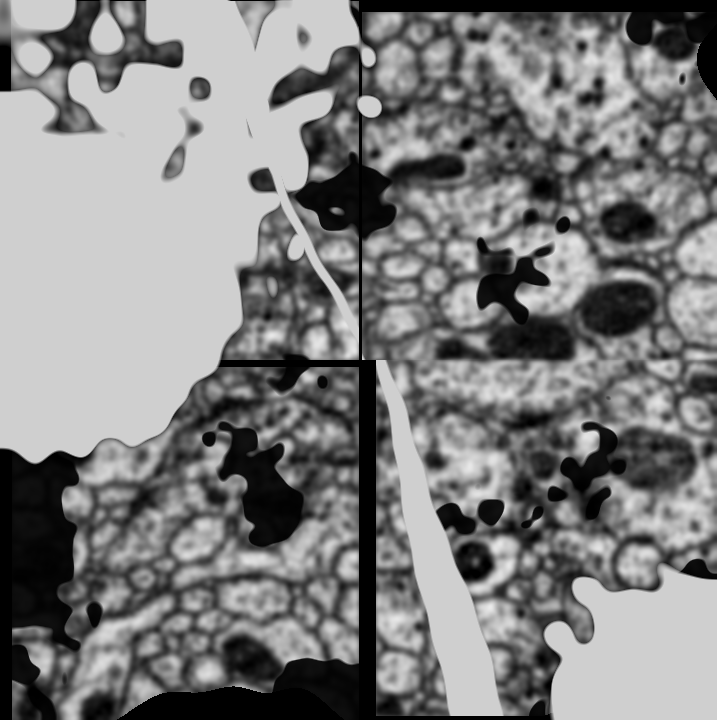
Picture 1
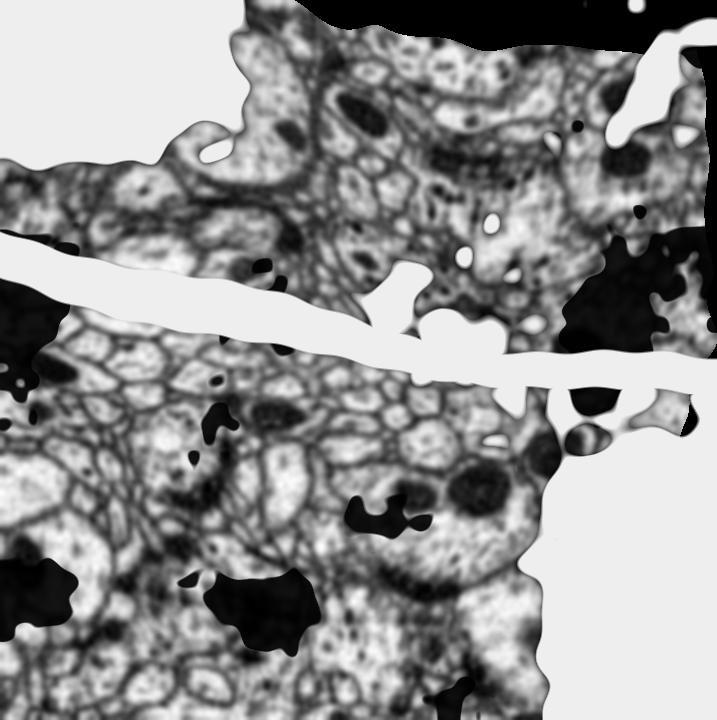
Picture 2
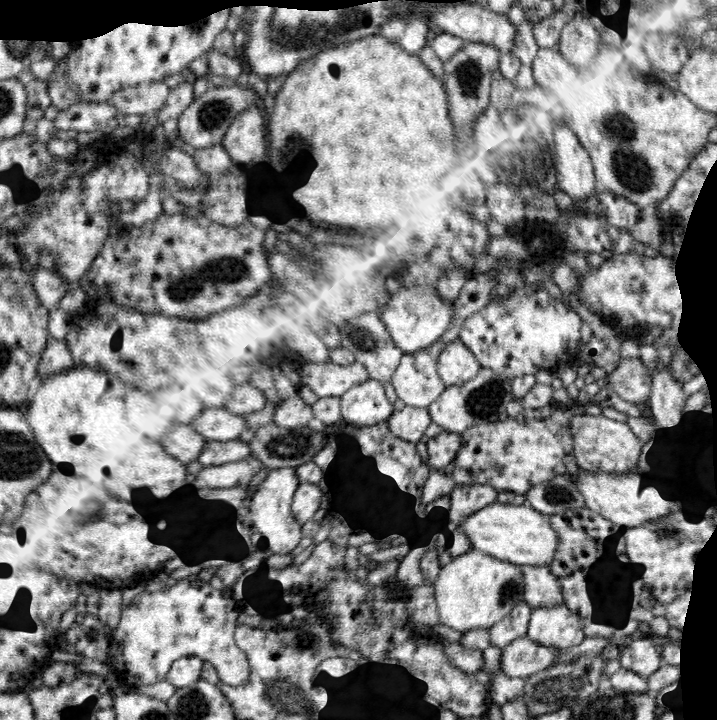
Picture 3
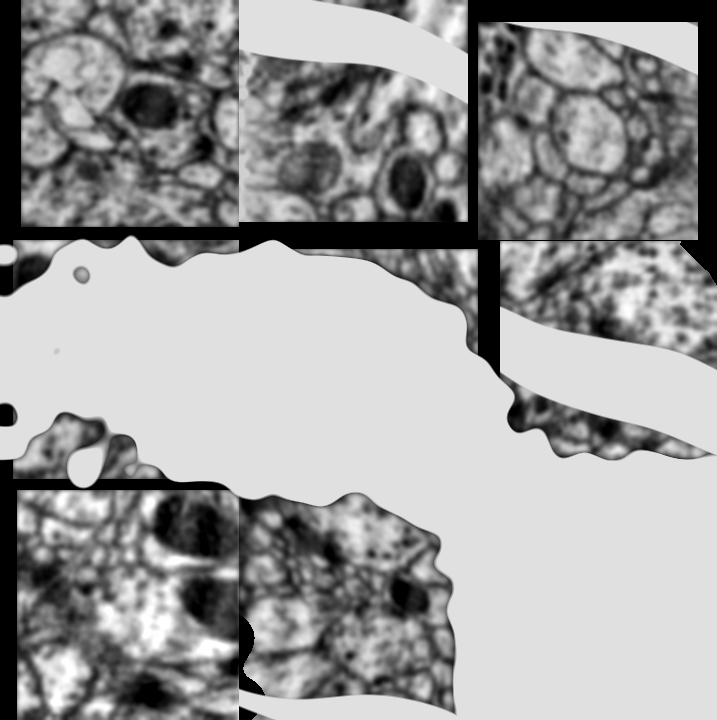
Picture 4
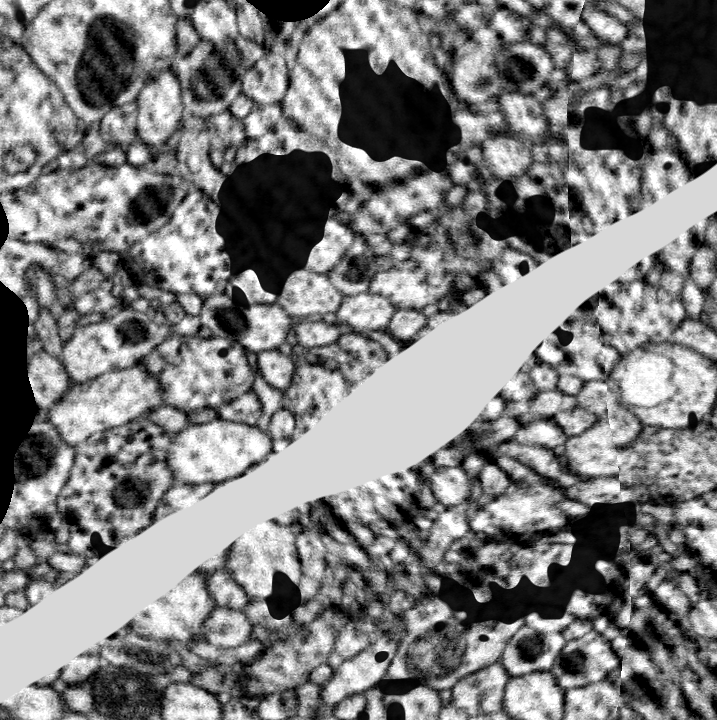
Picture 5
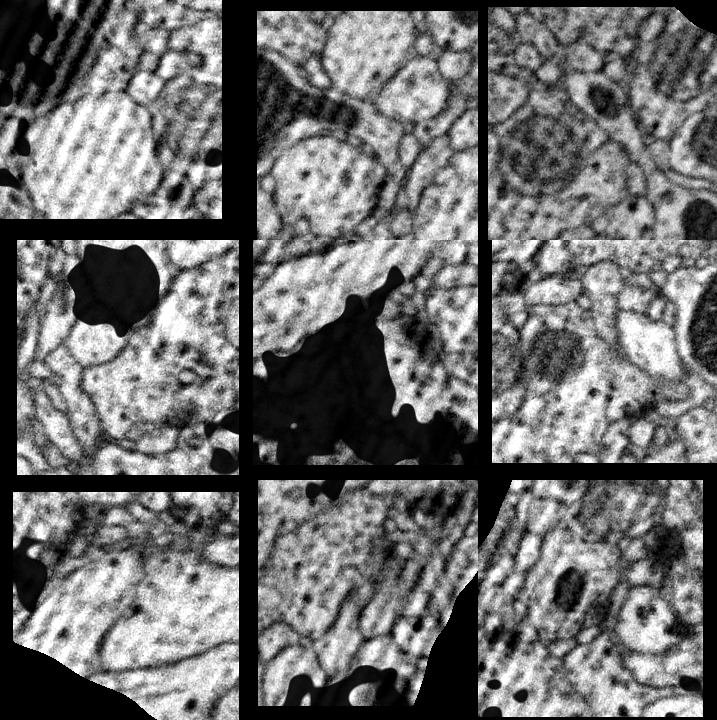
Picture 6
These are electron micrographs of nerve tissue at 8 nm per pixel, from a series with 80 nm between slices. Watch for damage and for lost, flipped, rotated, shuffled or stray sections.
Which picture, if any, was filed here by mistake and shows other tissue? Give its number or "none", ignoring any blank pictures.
6

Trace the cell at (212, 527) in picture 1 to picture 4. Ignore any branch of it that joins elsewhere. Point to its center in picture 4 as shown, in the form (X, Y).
(669, 218)

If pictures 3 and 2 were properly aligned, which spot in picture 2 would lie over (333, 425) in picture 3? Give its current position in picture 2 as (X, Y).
(240, 400)

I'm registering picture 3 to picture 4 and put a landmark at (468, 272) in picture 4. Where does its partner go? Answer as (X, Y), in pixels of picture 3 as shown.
(169, 67)

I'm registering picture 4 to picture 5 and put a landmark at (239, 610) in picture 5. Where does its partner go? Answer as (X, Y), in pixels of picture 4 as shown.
(562, 181)

